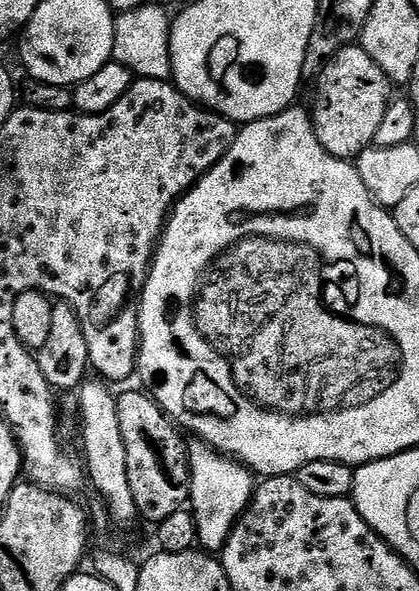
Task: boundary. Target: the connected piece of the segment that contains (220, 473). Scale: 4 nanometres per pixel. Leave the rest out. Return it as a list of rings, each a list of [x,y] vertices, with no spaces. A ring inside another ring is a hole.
[[[194,441],[190,449],[190,502],[194,512],[198,543],[207,552],[218,553],[226,546],[232,529],[250,505],[256,486],[255,476],[249,467],[243,467],[237,459],[232,459],[214,450],[209,443]]]

